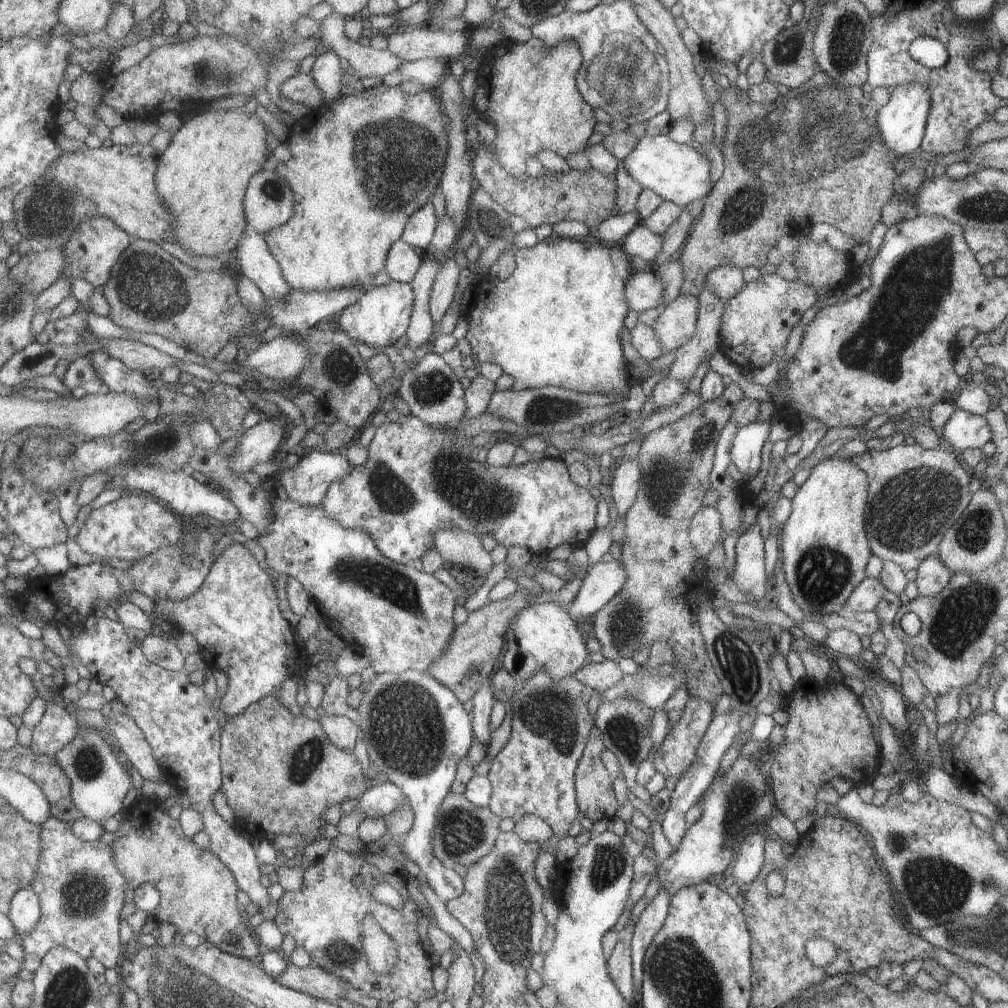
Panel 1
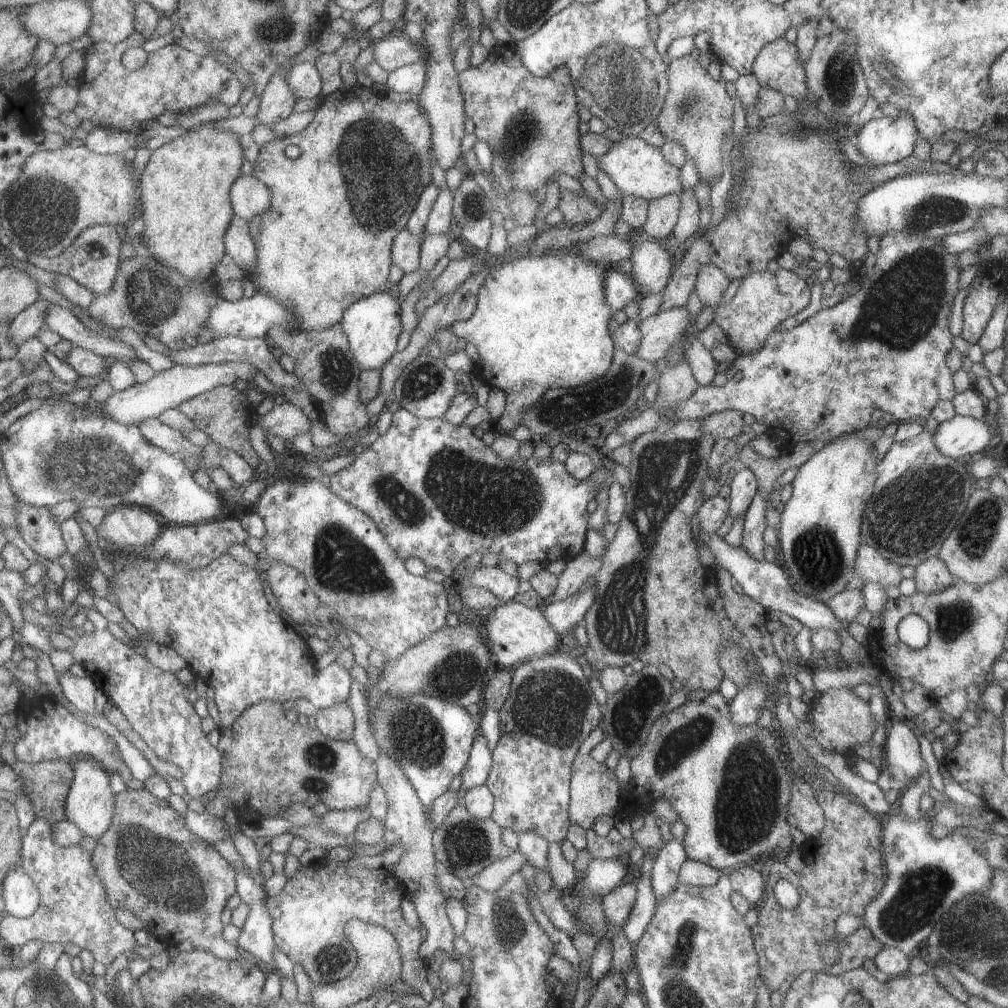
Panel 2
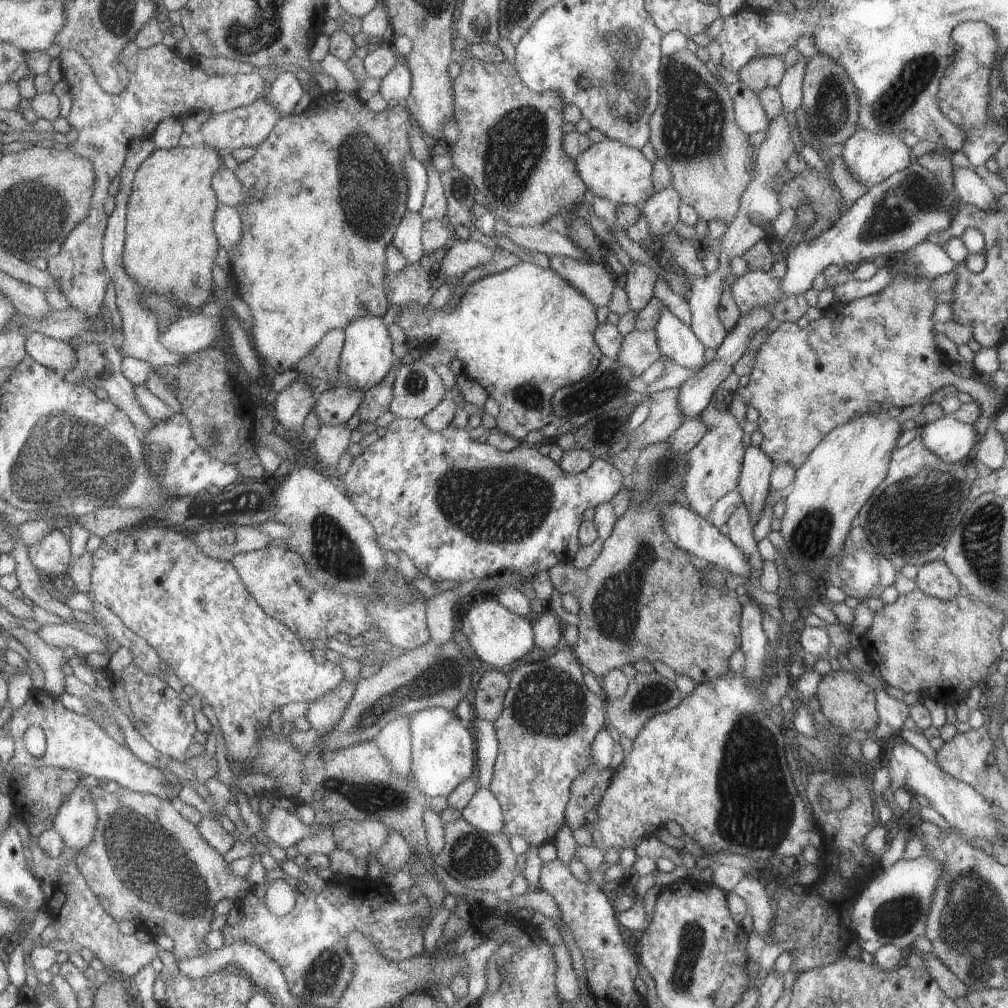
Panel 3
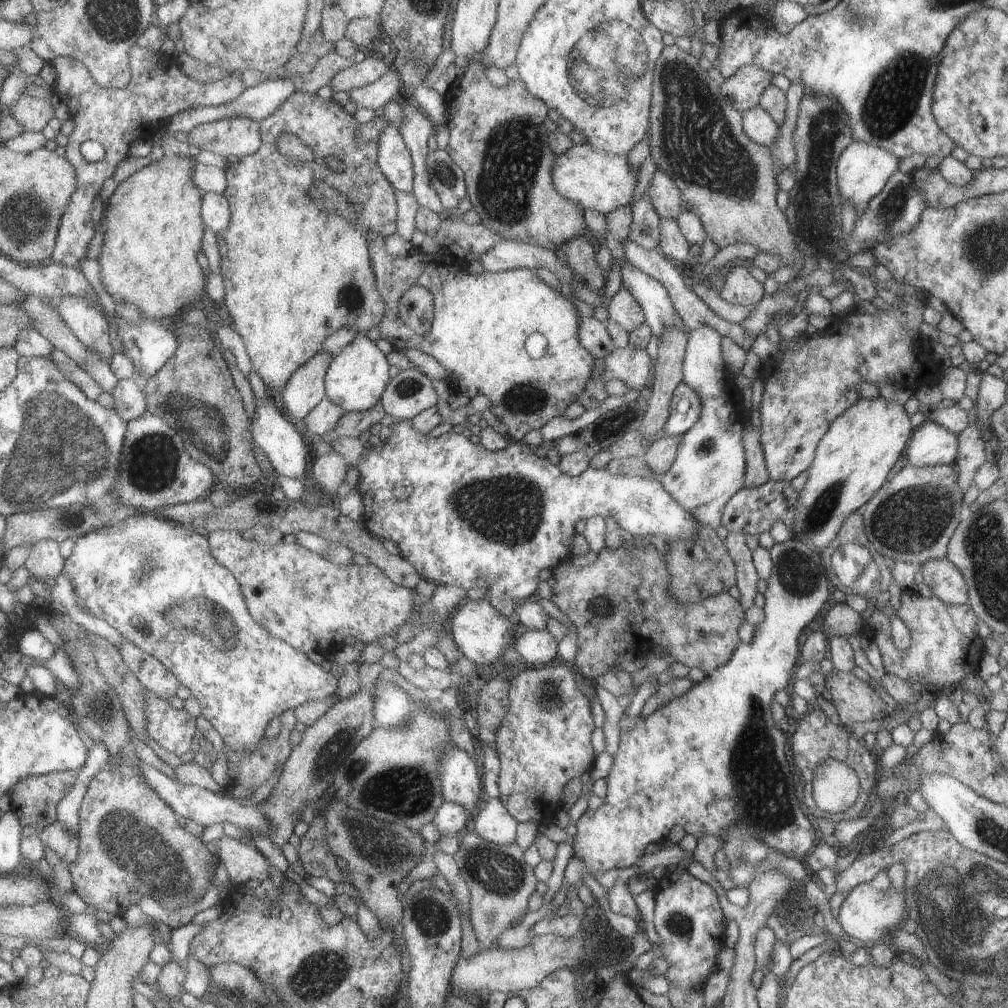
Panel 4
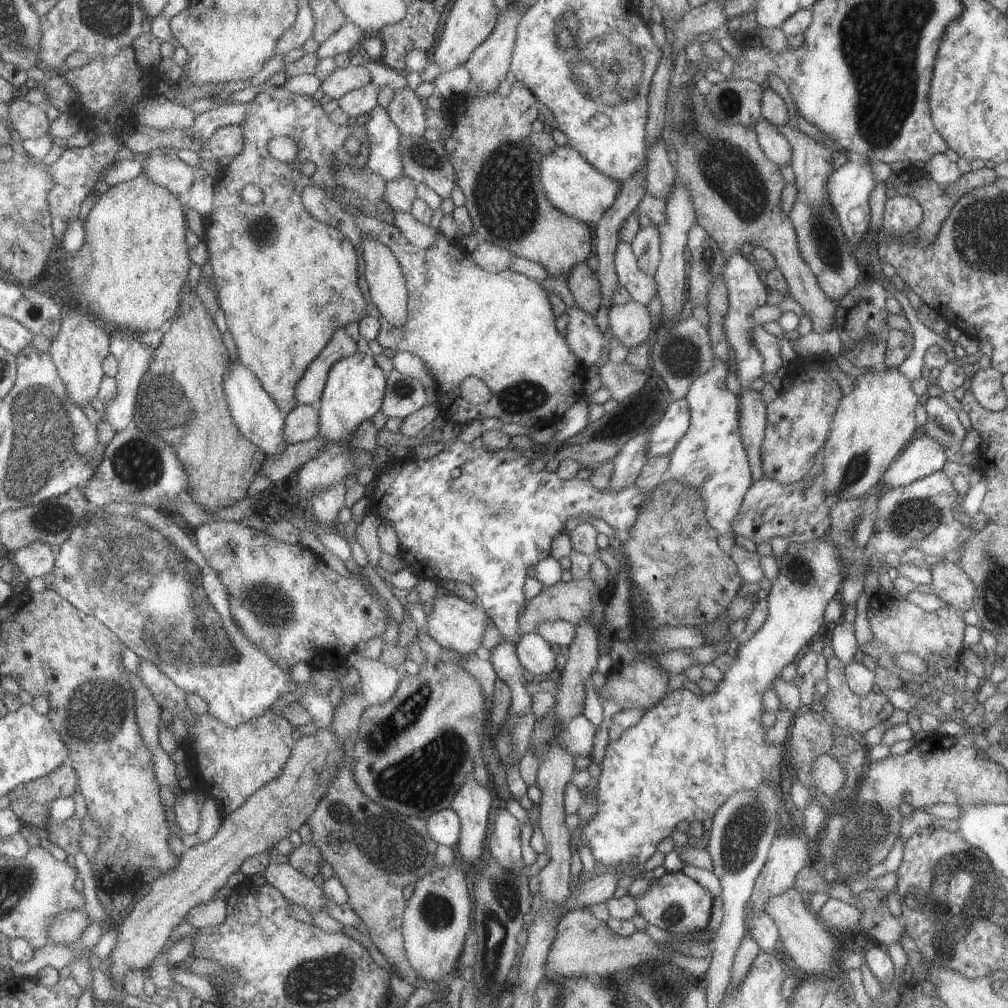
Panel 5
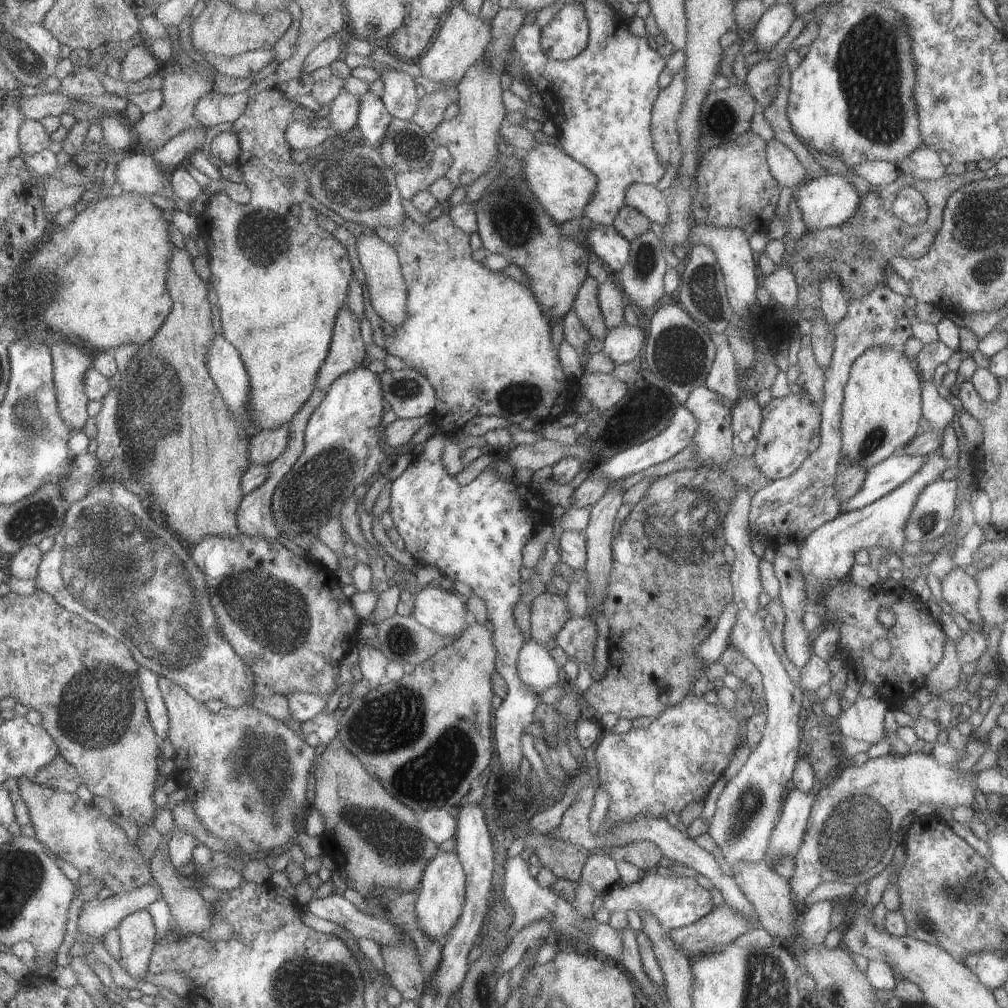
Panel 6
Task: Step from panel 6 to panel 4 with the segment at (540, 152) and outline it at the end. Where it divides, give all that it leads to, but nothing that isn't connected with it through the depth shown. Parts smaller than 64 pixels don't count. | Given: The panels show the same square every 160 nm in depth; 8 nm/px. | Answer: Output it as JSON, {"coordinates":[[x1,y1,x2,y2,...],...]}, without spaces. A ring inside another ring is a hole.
{"coordinates":[[585,143,570,146,569,150,555,155,550,175,557,194,581,208,597,210,601,215,630,205,637,179,637,175,630,170,626,156,607,154]]}

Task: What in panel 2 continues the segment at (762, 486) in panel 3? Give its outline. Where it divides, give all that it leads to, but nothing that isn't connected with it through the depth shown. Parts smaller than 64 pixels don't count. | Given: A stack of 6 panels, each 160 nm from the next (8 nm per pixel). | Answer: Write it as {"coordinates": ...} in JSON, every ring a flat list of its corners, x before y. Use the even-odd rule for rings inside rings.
{"coordinates":[[758,488,744,514,742,539,740,540,742,549,758,561,765,559,763,546,766,544,762,537,762,532,768,526,765,523,765,502,767,499]]}

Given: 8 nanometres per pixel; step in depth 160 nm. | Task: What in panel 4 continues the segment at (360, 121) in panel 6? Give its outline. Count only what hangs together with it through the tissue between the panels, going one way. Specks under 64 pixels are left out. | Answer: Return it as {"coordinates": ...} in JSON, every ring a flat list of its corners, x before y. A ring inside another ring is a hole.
{"coordinates":[[385,123,378,134,376,168,395,191,411,191,414,170,410,152,399,134,398,128]]}

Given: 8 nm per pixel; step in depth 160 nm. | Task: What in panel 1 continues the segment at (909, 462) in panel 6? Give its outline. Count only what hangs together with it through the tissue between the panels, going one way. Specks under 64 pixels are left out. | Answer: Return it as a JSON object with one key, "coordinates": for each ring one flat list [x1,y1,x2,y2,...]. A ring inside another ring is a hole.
{"coordinates":[[954,409,941,428,943,441,953,447,956,454,965,448,980,448,991,440,991,430,983,417]]}

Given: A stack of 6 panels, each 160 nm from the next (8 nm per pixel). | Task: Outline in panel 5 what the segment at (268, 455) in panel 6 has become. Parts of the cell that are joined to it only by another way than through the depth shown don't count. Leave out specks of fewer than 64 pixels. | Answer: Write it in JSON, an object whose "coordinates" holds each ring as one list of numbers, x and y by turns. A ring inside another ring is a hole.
{"coordinates":[[297,405,286,416,284,436,287,442,293,445,302,441,310,440,319,433,318,408,308,405]]}

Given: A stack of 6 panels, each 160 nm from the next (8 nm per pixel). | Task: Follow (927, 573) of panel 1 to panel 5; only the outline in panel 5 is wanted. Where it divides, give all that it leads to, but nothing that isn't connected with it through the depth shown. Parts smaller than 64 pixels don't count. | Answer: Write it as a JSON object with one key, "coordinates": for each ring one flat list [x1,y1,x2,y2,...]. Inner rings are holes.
{"coordinates":[[943,559,931,565,931,590,937,598,964,612,972,608,975,588,956,564]]}

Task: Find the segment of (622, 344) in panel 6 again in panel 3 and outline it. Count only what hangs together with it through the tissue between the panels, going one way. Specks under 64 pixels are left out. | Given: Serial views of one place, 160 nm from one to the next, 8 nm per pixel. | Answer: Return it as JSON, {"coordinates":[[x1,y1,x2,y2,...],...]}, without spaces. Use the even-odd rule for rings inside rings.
{"coordinates":[[637,261,626,270,624,292,627,296,628,310,638,313,652,297,653,282,658,278,646,266]]}

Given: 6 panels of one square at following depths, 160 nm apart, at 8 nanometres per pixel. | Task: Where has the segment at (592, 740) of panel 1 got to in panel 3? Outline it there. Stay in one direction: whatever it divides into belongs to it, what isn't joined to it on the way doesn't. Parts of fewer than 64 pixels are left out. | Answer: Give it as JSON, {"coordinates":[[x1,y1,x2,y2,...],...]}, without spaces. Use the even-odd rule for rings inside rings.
{"coordinates":[[590,756,590,765,582,773,579,773,571,783,569,800,565,805,564,824,571,830,586,824,585,812,591,810,591,808,595,808,600,802,613,772,611,768,603,770,596,769,592,764,592,758]]}

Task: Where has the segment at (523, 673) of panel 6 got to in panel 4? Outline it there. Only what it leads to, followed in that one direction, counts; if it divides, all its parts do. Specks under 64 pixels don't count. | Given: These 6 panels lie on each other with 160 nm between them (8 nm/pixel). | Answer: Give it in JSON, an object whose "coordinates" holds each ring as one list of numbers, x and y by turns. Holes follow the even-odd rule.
{"coordinates":[[522,630,514,640,514,649,519,656,535,666,551,664,558,659,556,652,557,642,547,630]]}

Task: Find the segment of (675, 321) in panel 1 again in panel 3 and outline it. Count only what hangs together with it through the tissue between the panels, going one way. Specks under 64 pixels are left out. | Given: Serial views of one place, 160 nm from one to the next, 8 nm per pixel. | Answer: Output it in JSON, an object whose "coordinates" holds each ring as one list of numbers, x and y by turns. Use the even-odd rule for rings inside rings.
{"coordinates":[[654,328,650,331,633,330,622,338,620,351,616,360,621,366,628,368,633,377,639,377,643,370,649,368,656,360,659,360,660,355,657,339,654,335]]}

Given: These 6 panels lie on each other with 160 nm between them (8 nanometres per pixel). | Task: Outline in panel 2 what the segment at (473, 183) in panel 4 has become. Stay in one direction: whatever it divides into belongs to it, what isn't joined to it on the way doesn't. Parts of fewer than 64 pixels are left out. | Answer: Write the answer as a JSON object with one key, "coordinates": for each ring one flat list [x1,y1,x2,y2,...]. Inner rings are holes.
{"coordinates":[[499,46,497,54,489,54,479,65,460,71,458,85,464,100,465,116,474,124,476,140,485,140,492,152,488,180,497,186,502,195,510,191,523,191,542,199,545,185,554,180,555,172,563,172,576,180,583,173,577,132,577,110,580,105,567,67,557,67,542,79,534,77,522,65,513,47]]}

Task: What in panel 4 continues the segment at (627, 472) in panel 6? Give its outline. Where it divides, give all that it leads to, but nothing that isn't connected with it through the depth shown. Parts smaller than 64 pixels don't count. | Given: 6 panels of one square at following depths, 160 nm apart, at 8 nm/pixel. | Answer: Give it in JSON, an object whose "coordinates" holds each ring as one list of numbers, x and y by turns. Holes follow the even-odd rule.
{"coordinates":[[683,382,677,384,670,400,670,411,663,425,661,436,682,435,695,424,699,413,699,397]]}

